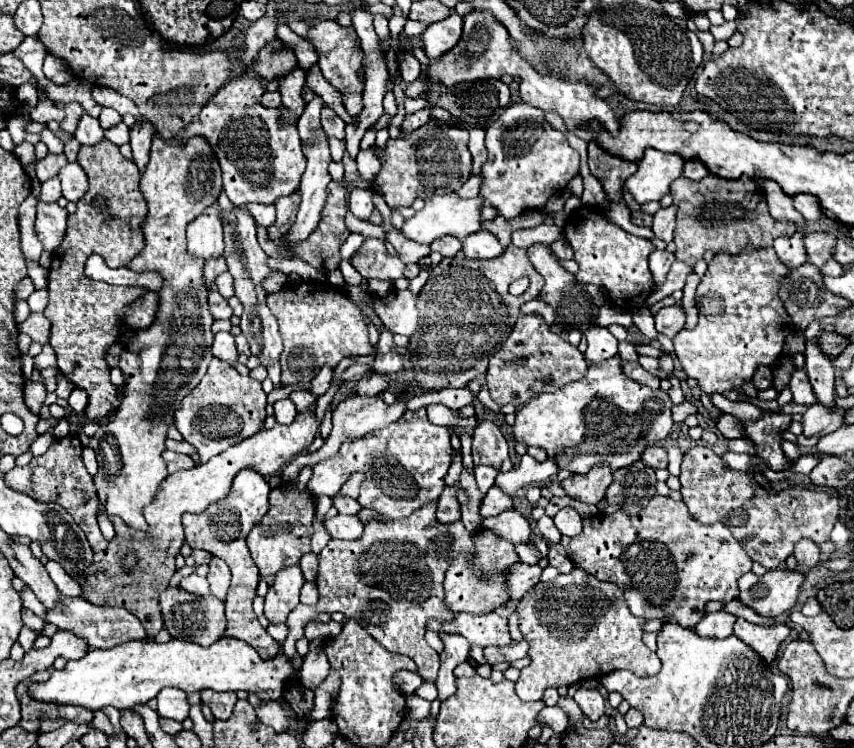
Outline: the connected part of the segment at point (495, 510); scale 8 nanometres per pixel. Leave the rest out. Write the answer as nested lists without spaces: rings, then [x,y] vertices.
[[[493,486],[481,502],[481,516],[493,516],[505,510],[513,510],[513,500],[511,496],[503,494],[497,486]]]

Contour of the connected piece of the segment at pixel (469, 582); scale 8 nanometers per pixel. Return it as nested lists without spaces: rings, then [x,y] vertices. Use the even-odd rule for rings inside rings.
[[[477,530],[473,534],[475,540],[475,558],[467,560],[463,554],[449,566],[445,576],[445,602],[451,610],[495,610],[503,606],[507,600],[507,588],[505,588],[505,572],[507,568],[519,560],[515,546],[493,532]],[[483,550],[483,554],[479,554]]]

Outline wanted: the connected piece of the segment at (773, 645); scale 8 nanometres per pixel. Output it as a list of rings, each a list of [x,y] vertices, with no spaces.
[[[743,618],[735,622],[733,634],[741,638],[747,646],[751,646],[767,664],[773,662],[779,644],[789,636],[791,628],[785,624],[771,624],[771,626],[757,626]]]

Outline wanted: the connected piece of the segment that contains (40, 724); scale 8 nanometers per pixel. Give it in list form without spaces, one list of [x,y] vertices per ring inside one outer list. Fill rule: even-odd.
[[[39,672],[17,684],[17,698],[21,704],[19,726],[23,726],[29,732],[43,732],[43,730],[55,730],[55,728],[63,726],[63,722],[69,722],[69,720],[79,722],[79,724],[91,722],[91,718],[93,718],[91,710],[81,710],[75,706],[59,708],[56,704],[39,702],[27,696],[27,686],[31,682],[43,682],[47,678],[49,678],[49,672]]]

